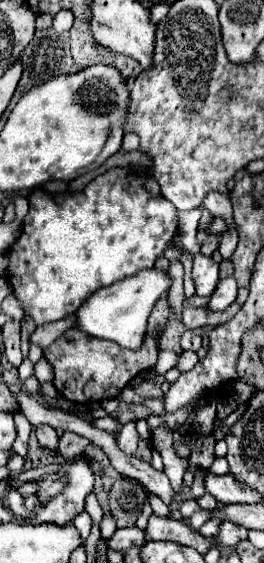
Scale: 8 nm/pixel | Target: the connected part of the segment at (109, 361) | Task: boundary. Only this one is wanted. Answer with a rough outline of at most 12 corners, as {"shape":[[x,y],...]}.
{"shape":[[168,302],[148,318],[138,352],[64,332],[46,360],[60,396],[76,404],[116,398],[154,368]]}

